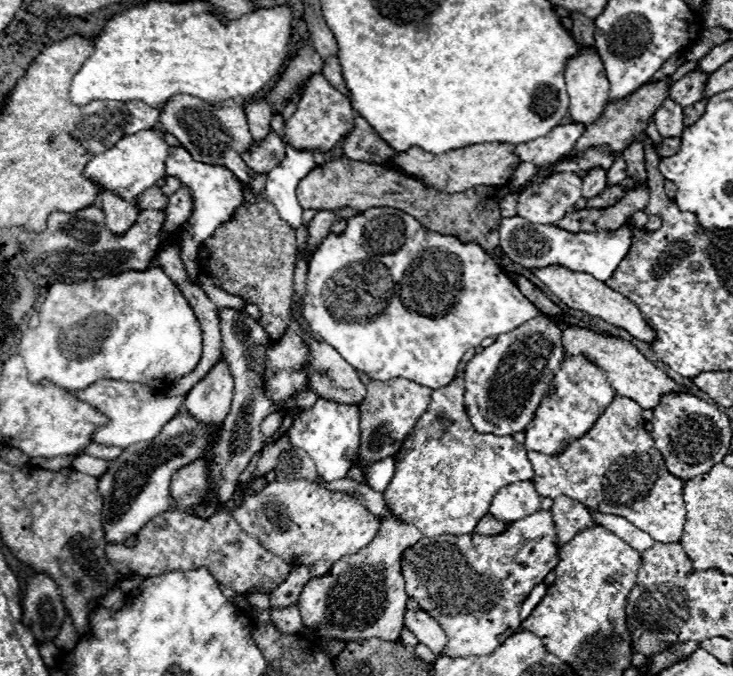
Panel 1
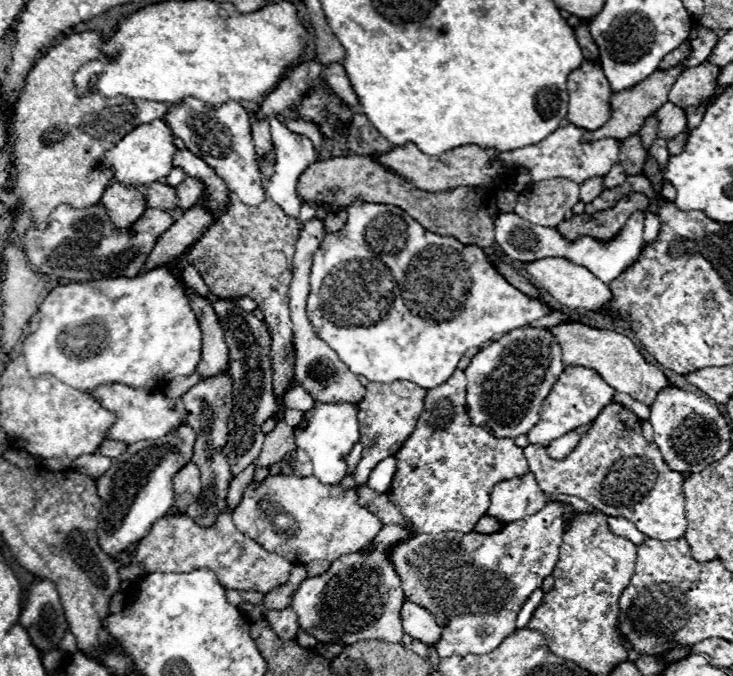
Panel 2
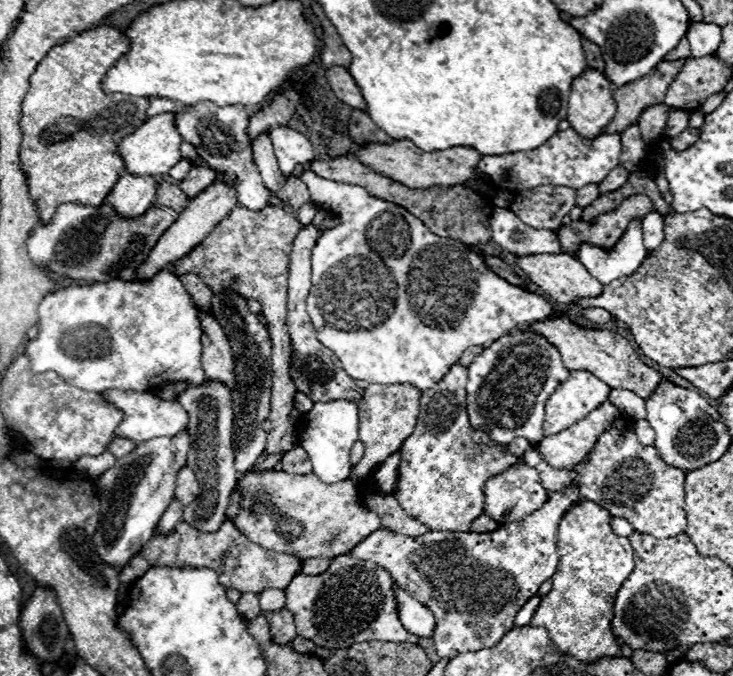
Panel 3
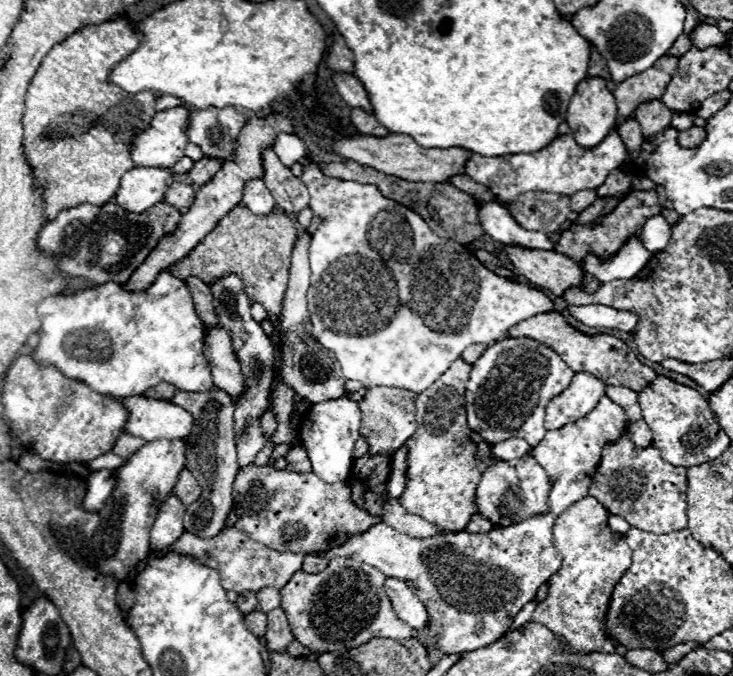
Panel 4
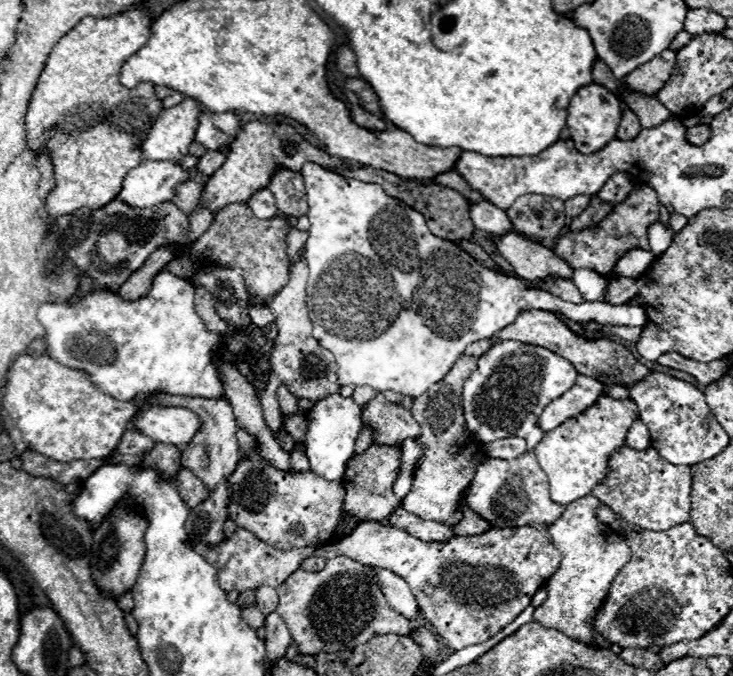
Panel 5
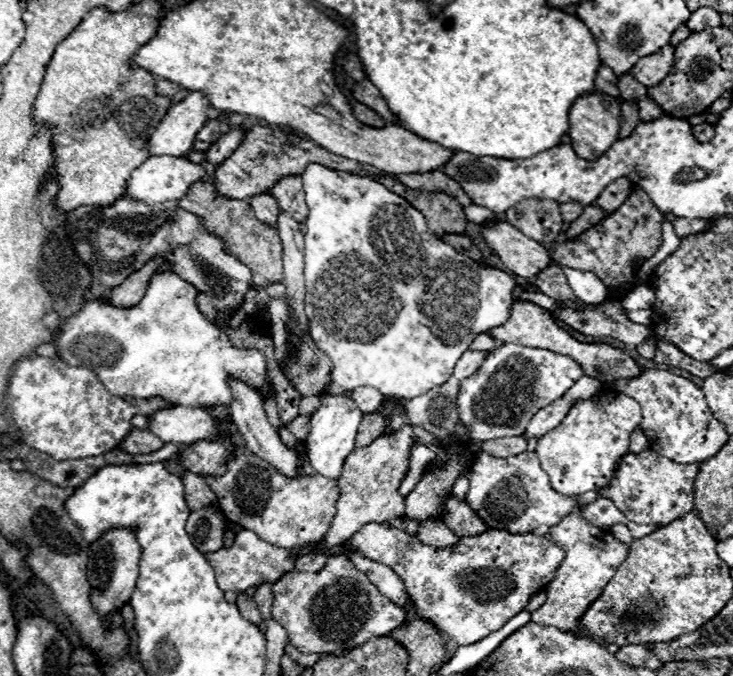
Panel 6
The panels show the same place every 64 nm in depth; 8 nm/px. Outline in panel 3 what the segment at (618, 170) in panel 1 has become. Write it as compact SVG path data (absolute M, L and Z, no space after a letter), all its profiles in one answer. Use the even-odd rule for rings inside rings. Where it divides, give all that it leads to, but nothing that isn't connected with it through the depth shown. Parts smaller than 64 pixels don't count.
M616 166L614 170L610 170L610 174L604 178L604 182L600 182L602 194L622 188L628 182L628 176L630 176L630 172L624 166Z

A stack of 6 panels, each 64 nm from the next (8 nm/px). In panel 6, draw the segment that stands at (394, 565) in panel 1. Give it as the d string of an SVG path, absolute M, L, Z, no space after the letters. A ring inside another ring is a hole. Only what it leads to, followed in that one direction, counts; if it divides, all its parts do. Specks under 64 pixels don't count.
M330 556L326 566L318 574L306 574L292 570L290 574L284 574L276 584L272 584L272 608L270 616L278 622L282 622L284 630L288 632L288 638L292 646L296 646L302 654L314 654L314 652L344 652L352 650L364 642L368 642L372 636L384 636L390 630L398 628L406 620L406 612L390 602L380 590L368 580L364 572L360 572L346 556Z

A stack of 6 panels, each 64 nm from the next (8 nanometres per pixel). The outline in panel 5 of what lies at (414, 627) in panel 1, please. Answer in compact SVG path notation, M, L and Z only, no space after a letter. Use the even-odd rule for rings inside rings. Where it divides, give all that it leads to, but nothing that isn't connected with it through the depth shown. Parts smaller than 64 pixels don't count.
M372 568L374 570L374 580L382 586L382 592L386 594L386 600L390 602L390 606L404 614L408 620L414 620L418 616L418 604L416 598L410 594L410 588L406 586L406 582L392 574L390 570L382 570L382 568Z

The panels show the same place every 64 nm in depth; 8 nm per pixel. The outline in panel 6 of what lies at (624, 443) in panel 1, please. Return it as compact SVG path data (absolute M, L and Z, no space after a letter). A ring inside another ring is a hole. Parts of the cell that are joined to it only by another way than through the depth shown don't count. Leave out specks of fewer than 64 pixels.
M654 450L624 454L616 464L610 484L600 490L604 498L612 500L616 508L636 524L668 526L694 508L694 480L702 462L694 462L694 466L678 466L678 462L670 462L670 458L664 458L664 462L658 462L658 458L660 456L654 454Z

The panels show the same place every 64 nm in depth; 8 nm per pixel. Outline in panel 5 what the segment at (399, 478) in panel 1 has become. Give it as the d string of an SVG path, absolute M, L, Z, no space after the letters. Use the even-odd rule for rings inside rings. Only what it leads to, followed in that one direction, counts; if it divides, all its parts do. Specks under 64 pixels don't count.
M462 356L458 362L454 362L452 370L446 374L446 378L438 384L434 384L430 390L426 390L422 396L412 400L410 412L414 414L414 420L418 422L422 434L418 436L418 444L424 448L424 458L418 462L412 490L402 498L402 508L422 520L436 520L442 524L456 524L462 514L456 510L460 504L460 492L470 486L474 472L478 464L486 458L482 442L474 440L472 432L468 432L464 414L462 414L462 384L464 380L476 370L478 358Z

